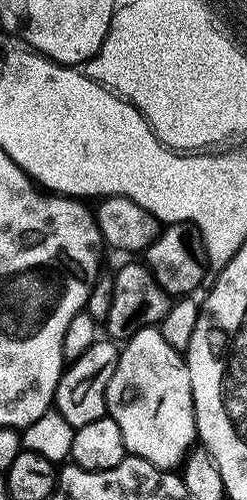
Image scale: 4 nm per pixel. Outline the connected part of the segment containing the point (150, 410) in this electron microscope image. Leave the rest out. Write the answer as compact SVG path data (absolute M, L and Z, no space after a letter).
M140 328L123 343L118 360L118 372L110 380L108 389L108 417L122 428L122 440L129 455L154 464L160 470L169 472L183 467L190 451L197 445L196 405L194 388L190 380L190 368L183 353L166 344L158 328Z

